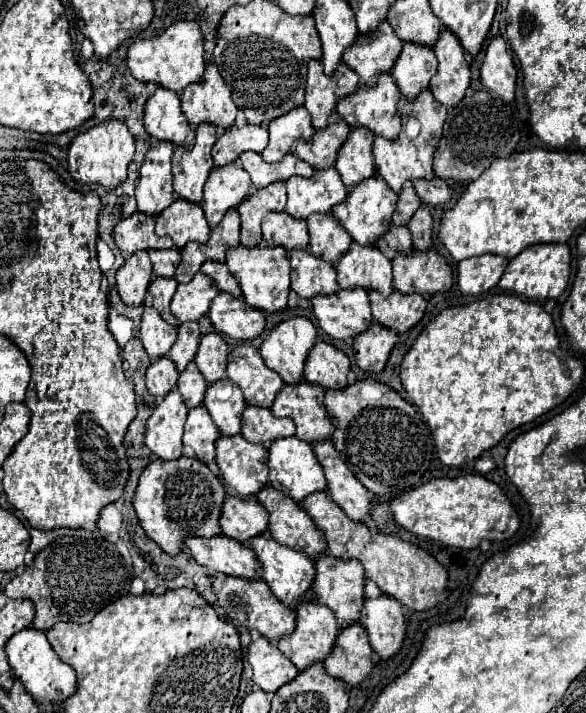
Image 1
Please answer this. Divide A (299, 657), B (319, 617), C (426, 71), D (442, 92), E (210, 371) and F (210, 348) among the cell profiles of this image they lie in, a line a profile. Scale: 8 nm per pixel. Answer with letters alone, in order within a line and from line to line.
A B
C
D
E F

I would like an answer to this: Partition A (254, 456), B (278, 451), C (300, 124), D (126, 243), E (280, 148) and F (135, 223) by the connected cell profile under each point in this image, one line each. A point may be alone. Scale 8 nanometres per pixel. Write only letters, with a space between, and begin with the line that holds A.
A
B
C E
D F

